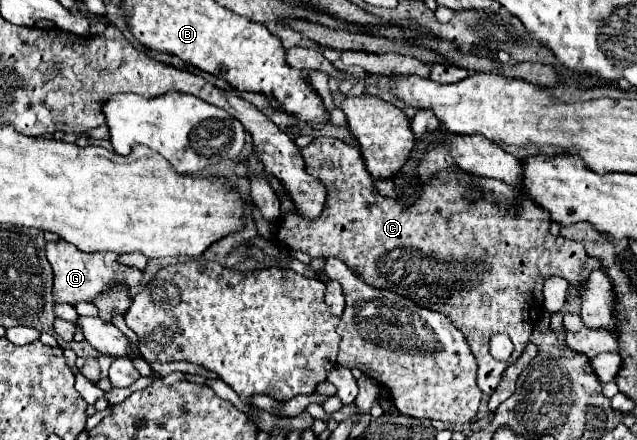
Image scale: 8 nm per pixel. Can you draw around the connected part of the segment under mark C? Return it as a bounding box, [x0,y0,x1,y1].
[275,138,585,396]

